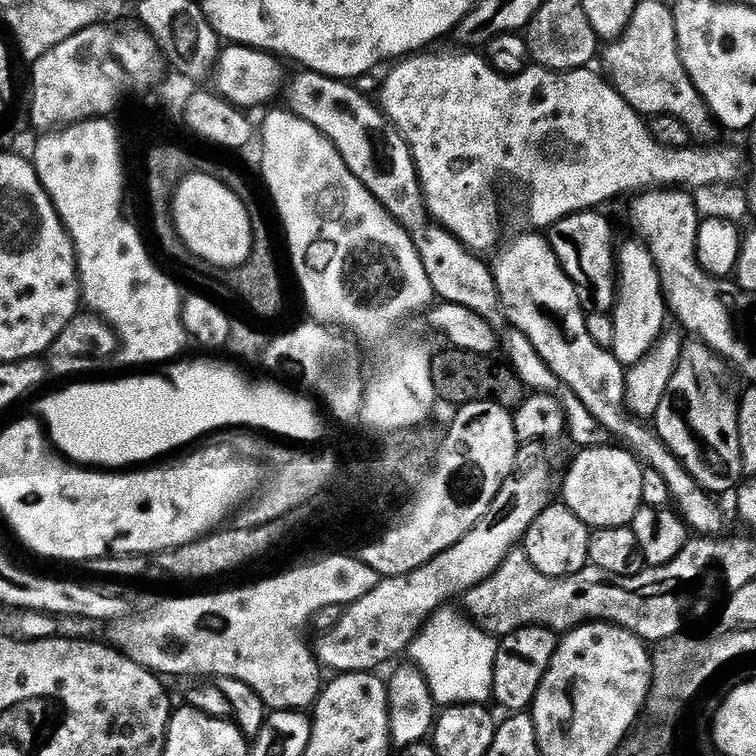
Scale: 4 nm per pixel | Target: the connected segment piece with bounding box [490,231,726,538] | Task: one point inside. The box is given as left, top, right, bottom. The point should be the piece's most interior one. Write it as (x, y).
(536, 297)

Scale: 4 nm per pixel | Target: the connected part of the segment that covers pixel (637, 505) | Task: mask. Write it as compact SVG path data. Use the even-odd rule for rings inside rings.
M627 447L586 448L568 468L564 476L563 503L567 504L589 529L627 528L642 506L642 478L645 469Z

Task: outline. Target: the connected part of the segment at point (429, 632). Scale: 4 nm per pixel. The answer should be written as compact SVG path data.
M445 606L439 612L432 613L428 623L417 632L416 639L410 645L411 663L426 678L432 691L432 699L437 705L487 705L493 699L497 637L493 633L485 632L467 615L459 611L451 612L450 609L451 607Z

